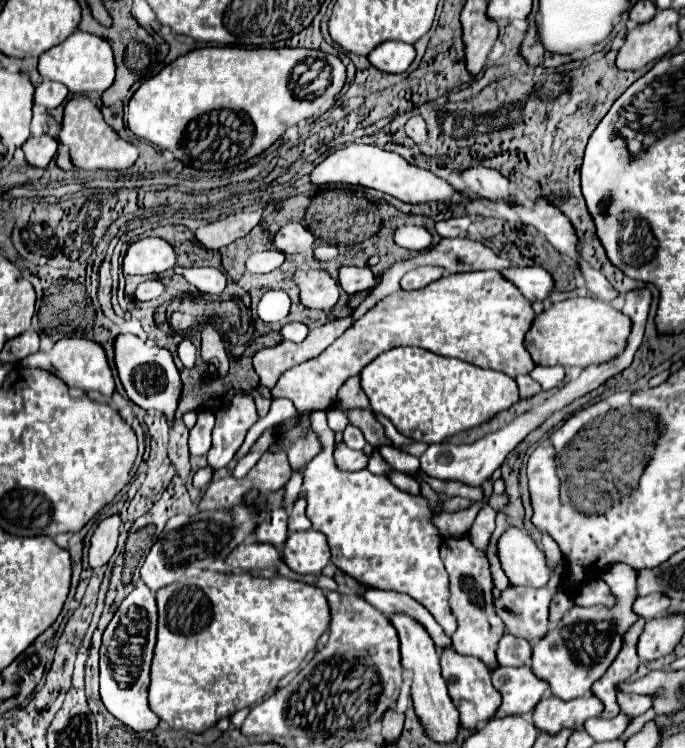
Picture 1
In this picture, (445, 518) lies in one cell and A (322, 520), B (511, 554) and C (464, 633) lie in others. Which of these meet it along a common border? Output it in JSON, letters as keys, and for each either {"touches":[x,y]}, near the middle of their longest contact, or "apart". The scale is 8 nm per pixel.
{"A":{"touches":[435,525]},"B":"apart","C":{"touches":[454,536]}}

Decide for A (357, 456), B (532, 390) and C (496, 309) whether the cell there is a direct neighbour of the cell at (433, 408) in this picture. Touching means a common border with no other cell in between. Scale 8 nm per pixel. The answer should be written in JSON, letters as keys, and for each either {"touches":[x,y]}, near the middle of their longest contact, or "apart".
{"A":"apart","B":{"touches":[517,388]},"C":{"touches":[442,355]}}

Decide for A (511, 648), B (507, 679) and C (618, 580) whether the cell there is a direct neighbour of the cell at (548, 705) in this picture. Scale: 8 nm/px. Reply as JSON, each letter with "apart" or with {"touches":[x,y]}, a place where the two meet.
{"A":"apart","B":{"touches":[538,702]},"C":{"touches":[569,699]}}

